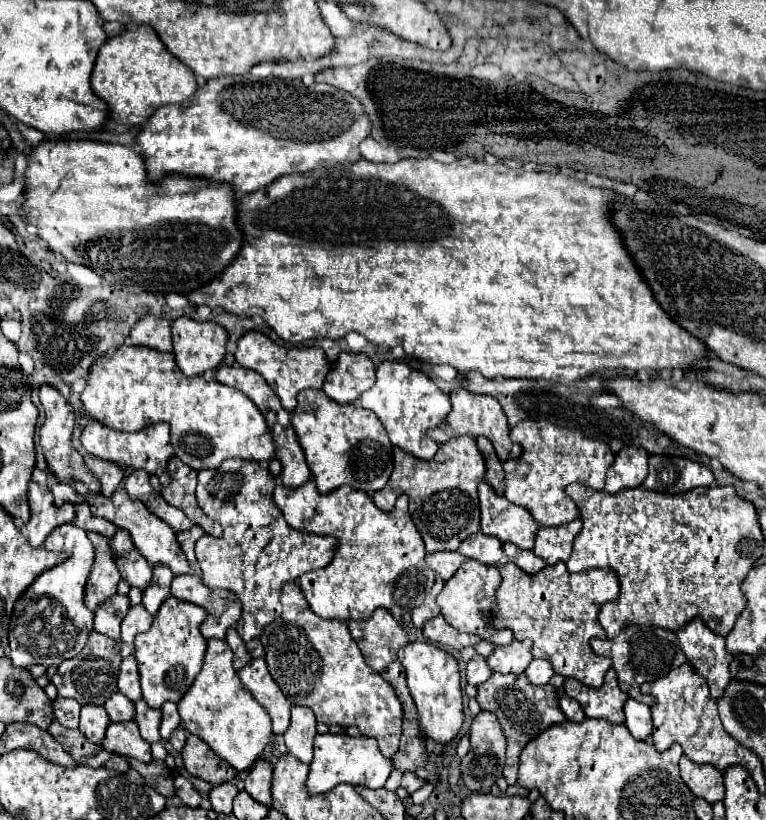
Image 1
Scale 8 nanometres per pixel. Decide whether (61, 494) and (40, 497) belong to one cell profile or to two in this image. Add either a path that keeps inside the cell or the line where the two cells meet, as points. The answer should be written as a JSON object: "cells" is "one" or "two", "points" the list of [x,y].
{"cells":"two","points":[[50,489],[54,496],[54,503],[56,504],[56,506],[62,506],[67,502],[70,502],[70,504],[74,505]]}

